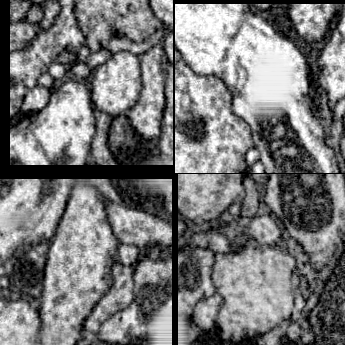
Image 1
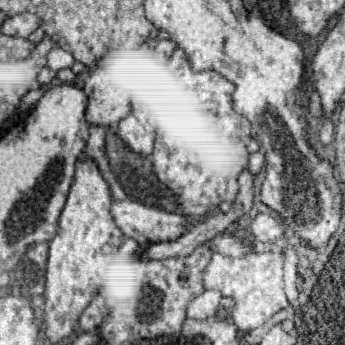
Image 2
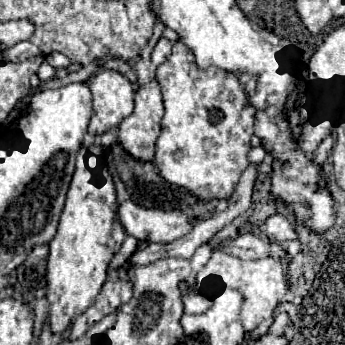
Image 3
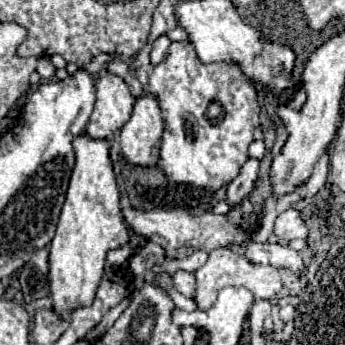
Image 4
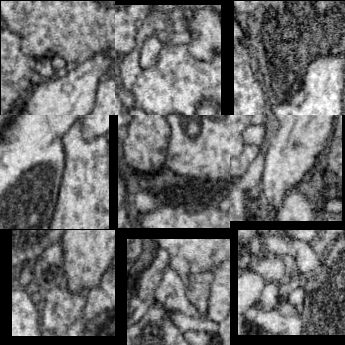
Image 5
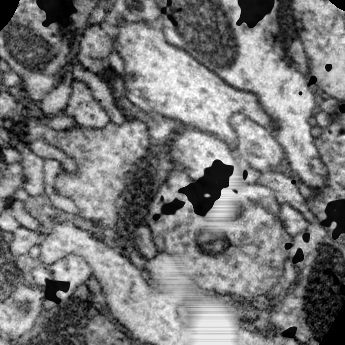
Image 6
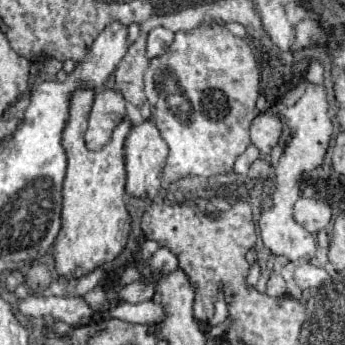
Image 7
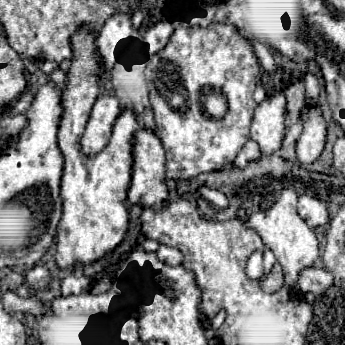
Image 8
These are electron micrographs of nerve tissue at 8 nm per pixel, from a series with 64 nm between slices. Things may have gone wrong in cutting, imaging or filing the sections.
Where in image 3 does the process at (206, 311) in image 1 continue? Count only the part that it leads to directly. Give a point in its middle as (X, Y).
(194, 304)

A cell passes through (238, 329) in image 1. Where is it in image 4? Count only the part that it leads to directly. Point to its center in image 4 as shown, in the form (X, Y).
(225, 267)

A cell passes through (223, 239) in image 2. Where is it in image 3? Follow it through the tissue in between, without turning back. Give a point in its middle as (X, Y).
(246, 247)

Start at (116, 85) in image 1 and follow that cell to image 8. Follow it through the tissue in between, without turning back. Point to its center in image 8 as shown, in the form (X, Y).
(107, 108)

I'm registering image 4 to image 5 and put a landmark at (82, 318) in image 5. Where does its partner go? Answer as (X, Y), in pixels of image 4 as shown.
(70, 328)

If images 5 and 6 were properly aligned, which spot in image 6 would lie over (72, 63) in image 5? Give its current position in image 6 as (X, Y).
(318, 134)

